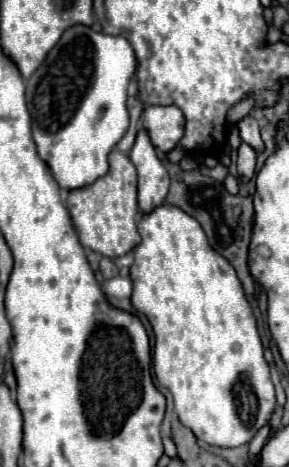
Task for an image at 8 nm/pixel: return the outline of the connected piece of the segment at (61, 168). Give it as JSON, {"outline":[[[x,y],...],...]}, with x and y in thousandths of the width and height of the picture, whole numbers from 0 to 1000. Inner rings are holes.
{"outline":[[[260,51],[218,69],[156,133],[93,171],[114,300],[211,403],[301,398],[370,368],[370,334],[446,274],[439,188],[467,146],[467,111],[439,81]]]}

